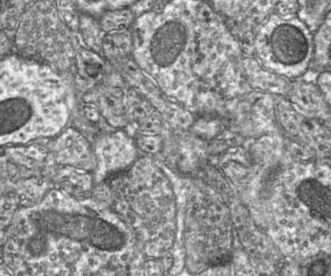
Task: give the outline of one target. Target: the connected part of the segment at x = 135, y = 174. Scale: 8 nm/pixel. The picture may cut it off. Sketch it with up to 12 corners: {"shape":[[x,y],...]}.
{"shape":[[149,154],[95,184],[147,258],[171,251],[176,201]]}

